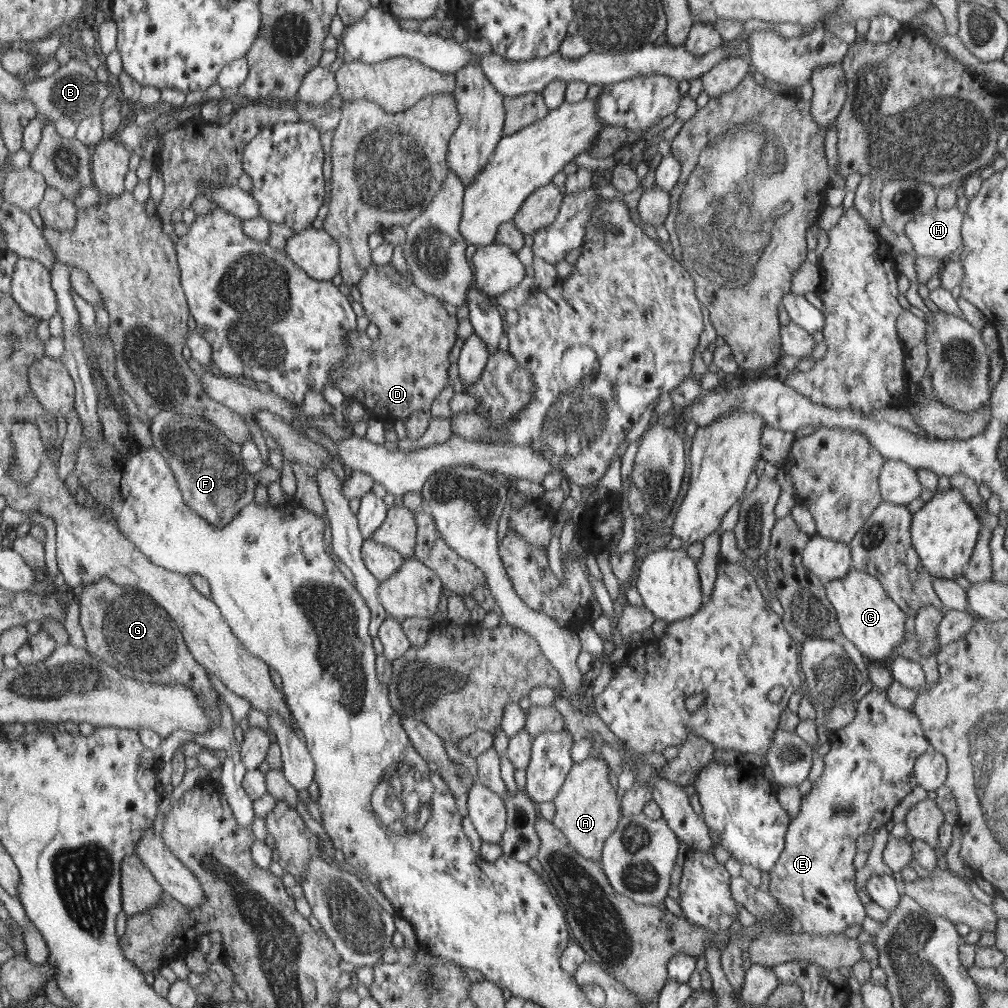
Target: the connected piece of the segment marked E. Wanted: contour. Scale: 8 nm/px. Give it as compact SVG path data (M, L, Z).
M873 686L857 702L856 713L853 720L842 728L830 731L828 742L830 746L829 751L822 756L822 772L819 777L813 781L809 793L804 797L801 797L798 813L794 818L790 819L789 824L787 825L782 851L777 860L775 860L773 867L768 872L769 887L767 890L777 904L781 905L781 907L785 907L785 909L789 909L789 913L791 917L793 917L793 924L797 930L809 935L817 935L819 937L827 937L827 935L843 933L849 926L853 926L855 924L860 925L863 921L865 916L864 908L858 900L857 894L855 894L855 888L853 888L856 872L853 870L853 857L856 853L855 840L859 835L871 832L891 820L891 812L893 812L893 808L895 808L895 806L899 804L899 801L902 800L906 794L909 794L909 792L913 790L913 787L917 785L916 778L912 773L916 758L930 748L930 744L924 737L922 728L920 727L919 719L912 713L912 711L908 711L891 704L888 701L886 691L882 691L880 688Z

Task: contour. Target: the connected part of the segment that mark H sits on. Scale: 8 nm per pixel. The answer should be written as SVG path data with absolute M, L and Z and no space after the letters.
M955 205L947 209L934 206L911 218L902 234L910 240L916 258L939 259L944 262L949 253L961 246L961 223L962 214Z

